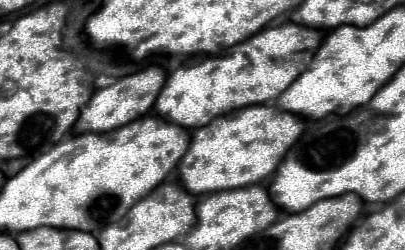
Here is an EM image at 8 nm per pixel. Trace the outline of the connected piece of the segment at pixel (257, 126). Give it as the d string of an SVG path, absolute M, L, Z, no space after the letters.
M263 104L217 116L207 126L191 132L189 148L177 164L177 178L193 196L259 184L275 172L279 160L301 136L303 128L301 116L291 116L289 112L279 112Z

